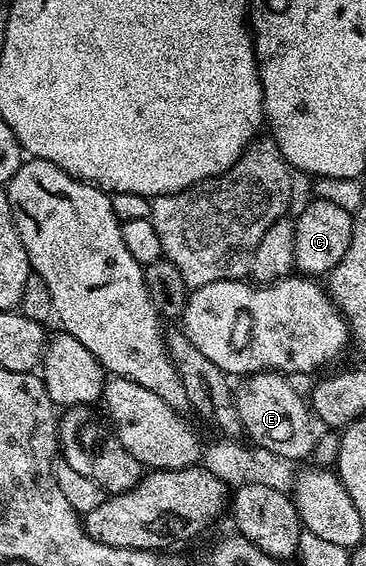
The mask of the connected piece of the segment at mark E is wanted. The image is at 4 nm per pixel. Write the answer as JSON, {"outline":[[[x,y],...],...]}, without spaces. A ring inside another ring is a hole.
{"outline":[[[266,371],[263,373],[250,373],[245,381],[235,389],[233,402],[239,413],[244,436],[254,446],[266,448],[277,456],[283,456],[300,463],[308,458],[314,448],[315,433],[309,430],[311,410],[306,398],[297,394],[290,378],[283,373]]]}

